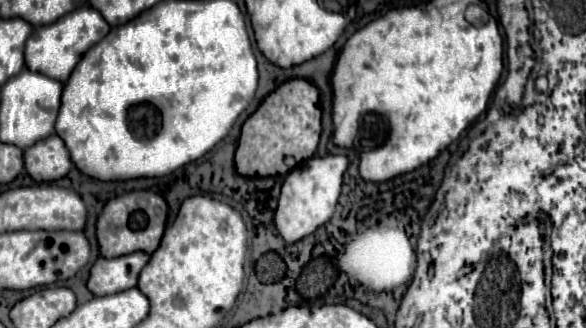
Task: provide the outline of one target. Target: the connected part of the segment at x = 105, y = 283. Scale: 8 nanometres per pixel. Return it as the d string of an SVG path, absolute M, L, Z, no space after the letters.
M134 252L120 258L98 258L92 266L88 290L96 296L106 296L114 292L122 292L126 288L134 288L138 282L138 274L148 262L148 254Z

